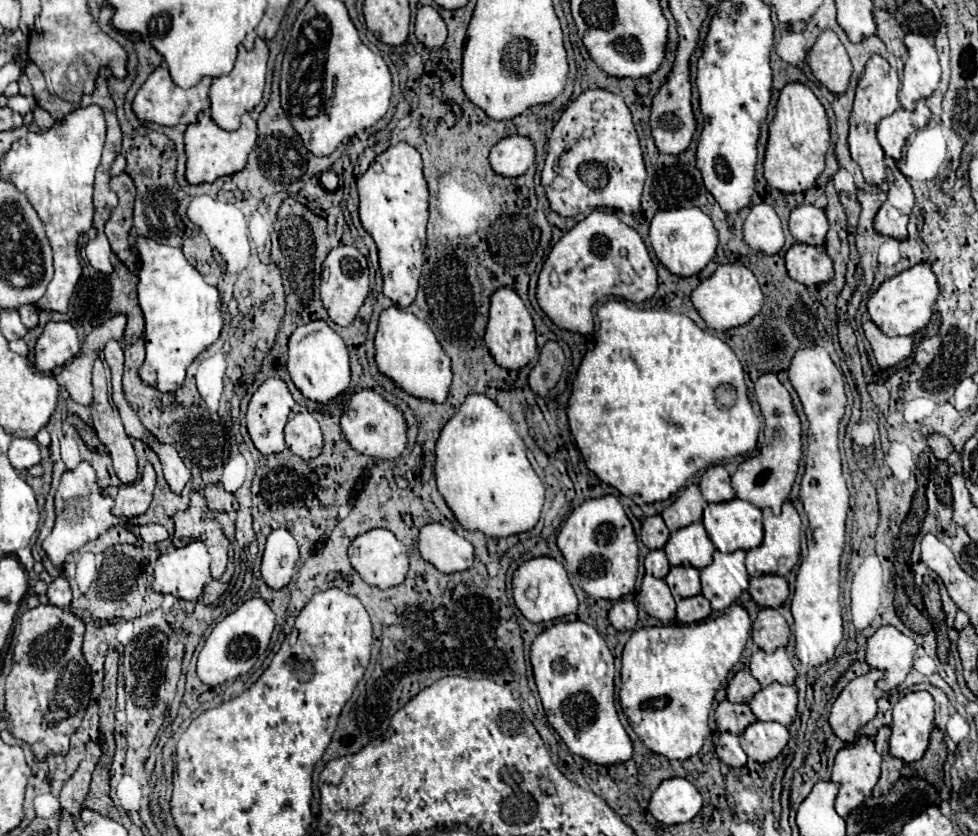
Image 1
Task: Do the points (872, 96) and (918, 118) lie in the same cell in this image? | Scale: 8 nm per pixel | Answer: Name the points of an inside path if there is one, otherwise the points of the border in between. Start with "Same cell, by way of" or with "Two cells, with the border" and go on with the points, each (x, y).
Two cells, with the border (887, 159), (882, 146), (880, 146), (880, 142), (878, 142), (876, 126), (882, 118), (891, 116), (901, 107)

